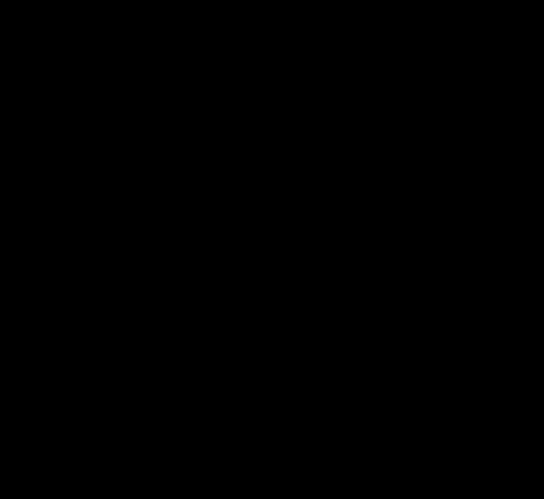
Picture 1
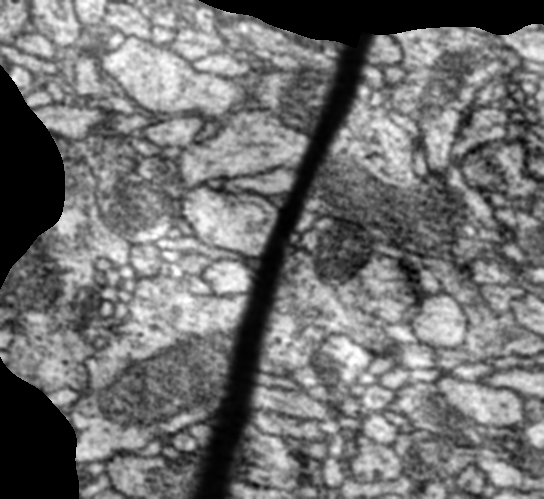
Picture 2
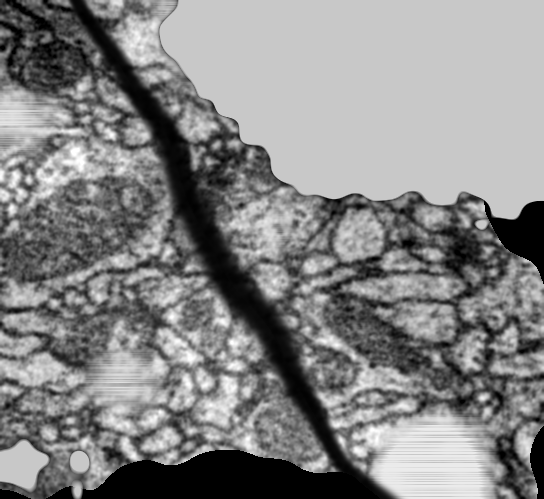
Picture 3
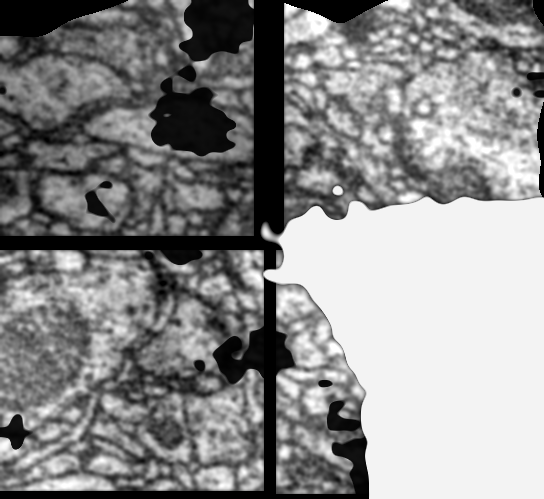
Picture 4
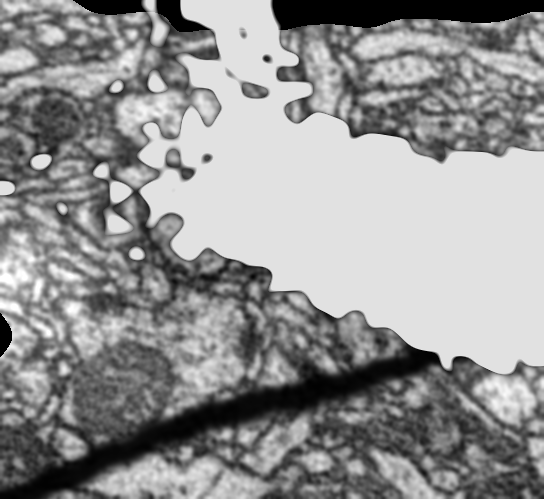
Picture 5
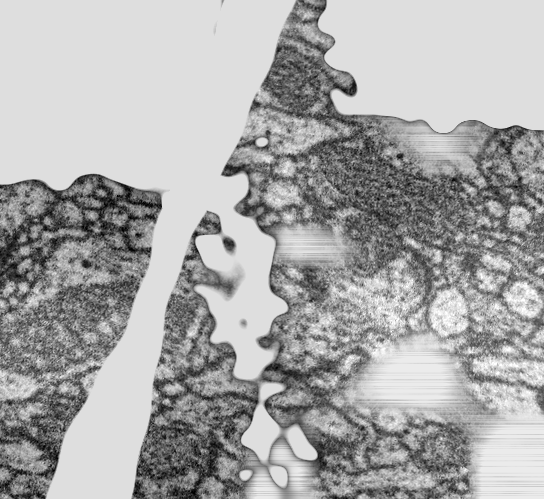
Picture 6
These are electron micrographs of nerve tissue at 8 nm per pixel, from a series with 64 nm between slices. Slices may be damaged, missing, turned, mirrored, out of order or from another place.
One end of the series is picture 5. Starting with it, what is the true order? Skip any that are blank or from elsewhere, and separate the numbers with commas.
5, 4, 3, 6, 2

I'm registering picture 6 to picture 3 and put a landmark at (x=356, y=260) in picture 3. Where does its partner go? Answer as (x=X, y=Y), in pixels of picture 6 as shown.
(x=450, y=338)

